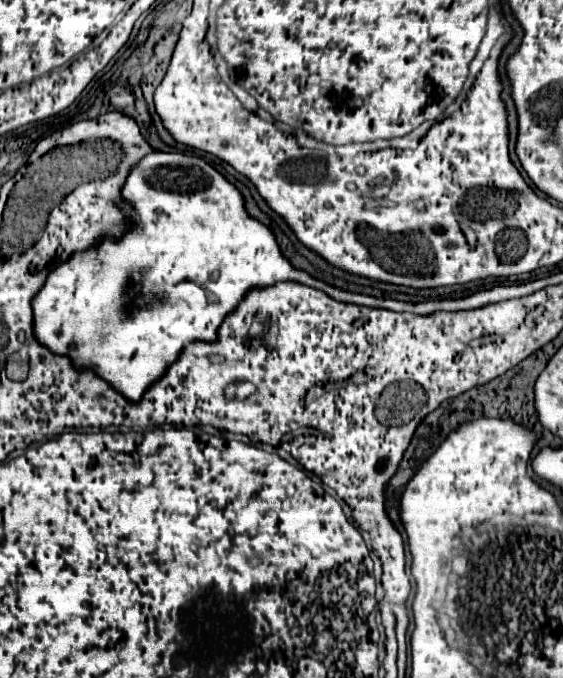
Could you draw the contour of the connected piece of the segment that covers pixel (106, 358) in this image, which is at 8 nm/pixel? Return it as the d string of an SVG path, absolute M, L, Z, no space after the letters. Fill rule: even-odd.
M154 152L146 156L130 174L130 180L126 180L126 200L138 208L138 212L134 212L138 228L134 228L122 244L106 244L98 256L94 256L94 252L78 252L78 256L72 256L66 264L50 272L42 292L34 298L34 336L52 352L70 354L78 364L90 364L98 376L110 380L128 400L138 400L138 396L166 372L166 364L174 362L182 344L190 340L212 342L226 312L234 310L234 304L238 304L252 286L298 280L324 290L340 302L374 304L374 296L330 286L294 268L280 252L272 230L248 214L238 186L228 182L200 156L182 152ZM132 300L138 300L134 308L130 306Z

